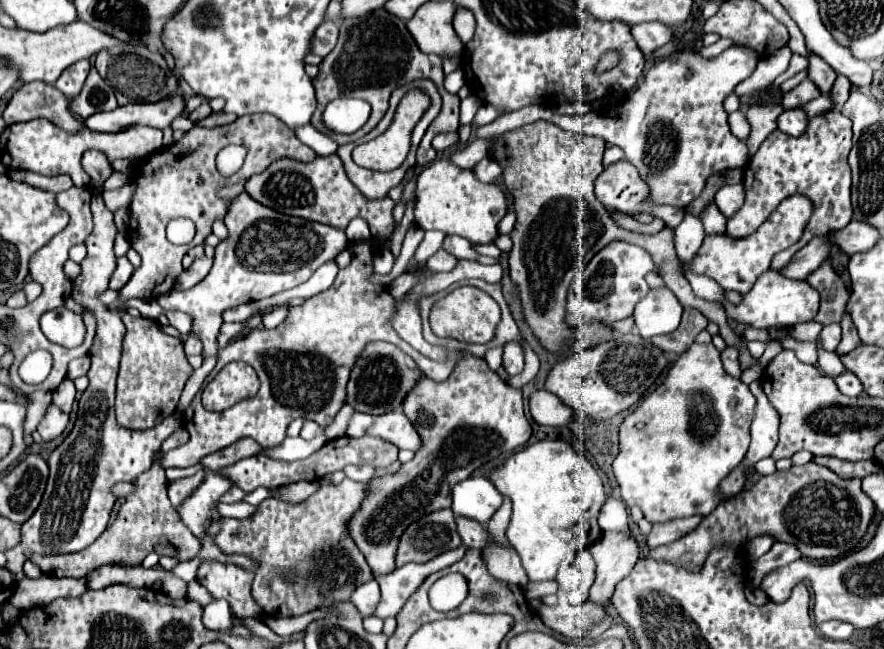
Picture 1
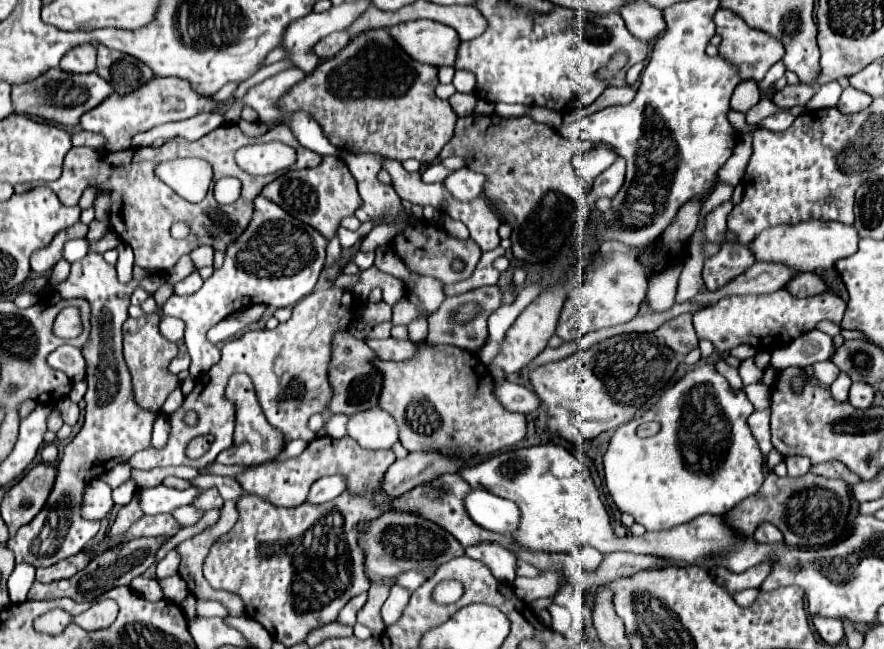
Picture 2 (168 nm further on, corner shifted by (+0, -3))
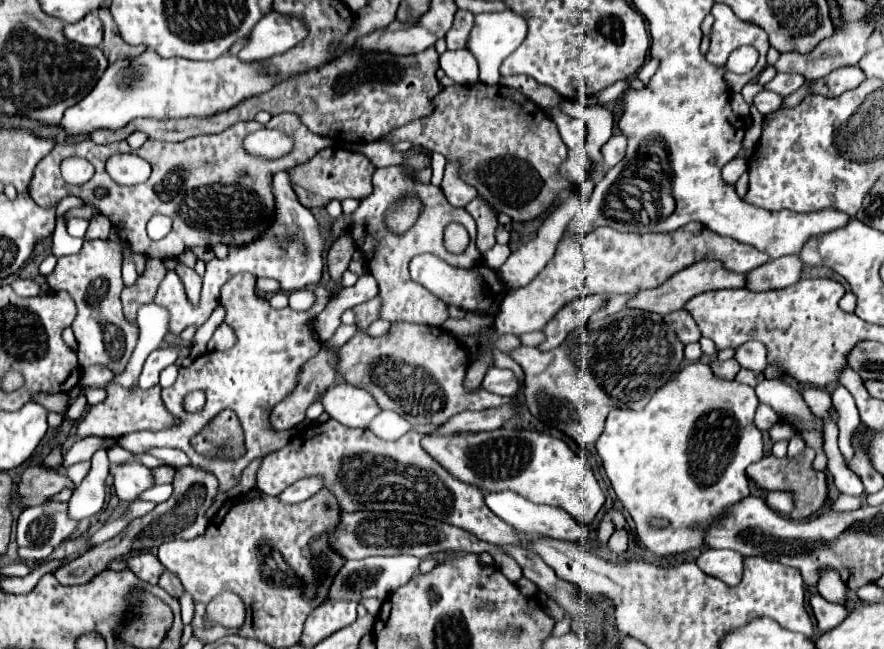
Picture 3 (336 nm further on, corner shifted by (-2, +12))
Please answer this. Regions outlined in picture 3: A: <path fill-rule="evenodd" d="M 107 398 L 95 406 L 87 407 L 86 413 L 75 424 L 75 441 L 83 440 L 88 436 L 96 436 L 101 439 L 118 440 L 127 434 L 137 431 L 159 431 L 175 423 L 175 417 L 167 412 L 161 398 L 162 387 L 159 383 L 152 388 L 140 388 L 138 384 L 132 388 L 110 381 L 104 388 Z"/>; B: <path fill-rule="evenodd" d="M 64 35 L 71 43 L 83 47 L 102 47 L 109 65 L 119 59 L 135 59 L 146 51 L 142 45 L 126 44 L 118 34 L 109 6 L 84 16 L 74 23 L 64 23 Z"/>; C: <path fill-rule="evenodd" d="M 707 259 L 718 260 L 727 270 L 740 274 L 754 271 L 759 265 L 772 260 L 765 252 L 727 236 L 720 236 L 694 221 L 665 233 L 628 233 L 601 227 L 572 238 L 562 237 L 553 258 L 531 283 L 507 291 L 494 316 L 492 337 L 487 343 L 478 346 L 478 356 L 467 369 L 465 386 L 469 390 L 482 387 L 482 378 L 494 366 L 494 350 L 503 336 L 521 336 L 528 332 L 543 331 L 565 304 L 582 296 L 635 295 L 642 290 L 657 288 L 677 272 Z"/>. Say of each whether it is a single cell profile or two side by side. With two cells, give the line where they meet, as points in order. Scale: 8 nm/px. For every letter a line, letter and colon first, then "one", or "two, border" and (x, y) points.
A: one
B: two, border (98, 12), (97, 15), (103, 32), (101, 45)
C: one

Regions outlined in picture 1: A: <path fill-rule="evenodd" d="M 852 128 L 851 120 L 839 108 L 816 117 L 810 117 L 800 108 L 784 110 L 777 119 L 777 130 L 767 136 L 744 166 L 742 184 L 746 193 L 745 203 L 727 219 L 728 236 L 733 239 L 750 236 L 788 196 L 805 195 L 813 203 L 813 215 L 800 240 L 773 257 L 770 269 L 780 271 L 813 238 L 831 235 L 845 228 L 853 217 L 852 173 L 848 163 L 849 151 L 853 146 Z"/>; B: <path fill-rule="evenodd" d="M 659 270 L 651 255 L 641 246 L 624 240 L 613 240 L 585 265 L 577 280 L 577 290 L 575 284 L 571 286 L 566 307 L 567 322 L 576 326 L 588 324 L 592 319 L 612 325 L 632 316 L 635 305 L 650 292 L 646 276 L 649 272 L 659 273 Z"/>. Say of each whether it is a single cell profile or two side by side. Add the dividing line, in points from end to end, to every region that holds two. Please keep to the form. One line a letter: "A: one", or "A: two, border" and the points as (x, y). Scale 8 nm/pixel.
A: two, border (810, 117), (805, 130), (800, 135), (790, 135), (777, 129)
B: one

